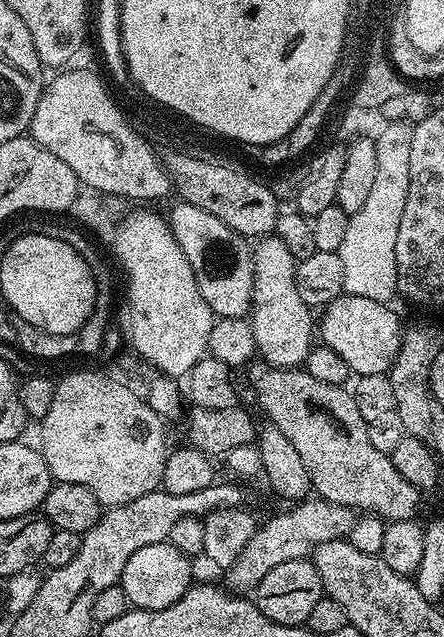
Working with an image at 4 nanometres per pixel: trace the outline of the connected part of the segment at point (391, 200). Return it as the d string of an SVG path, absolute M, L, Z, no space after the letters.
M387 122L385 127L390 130L390 135L379 130L373 136L376 145L376 177L372 184L372 190L365 205L355 215L350 216L347 233L337 253L340 262L344 265L345 294L356 297L372 297L372 301L389 304L390 298L395 298L398 295L396 232L400 230L400 216L404 214L404 201L408 198L408 189L400 187L400 185L408 185L408 183L398 181L398 145L412 145L412 141L398 141L396 123Z

